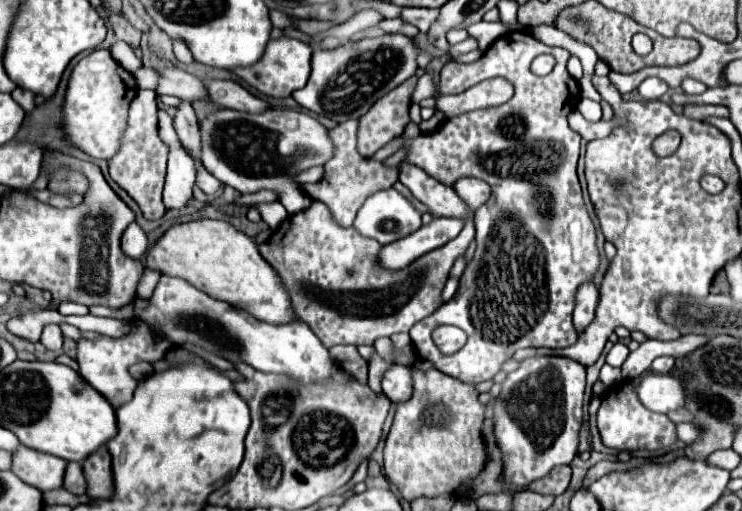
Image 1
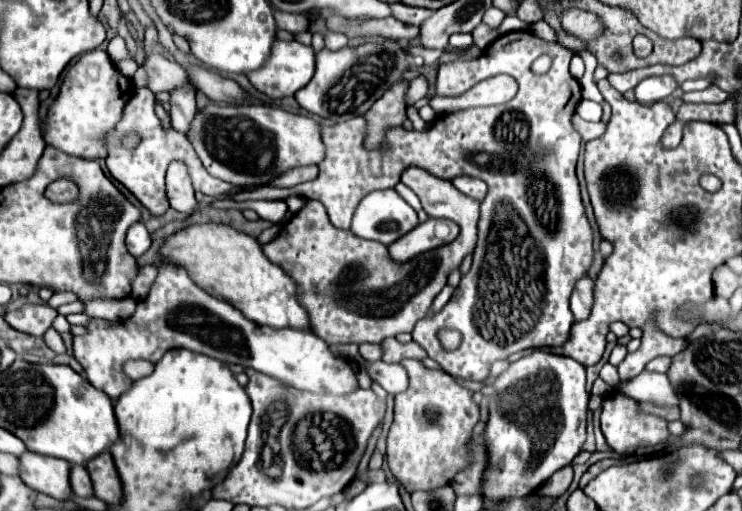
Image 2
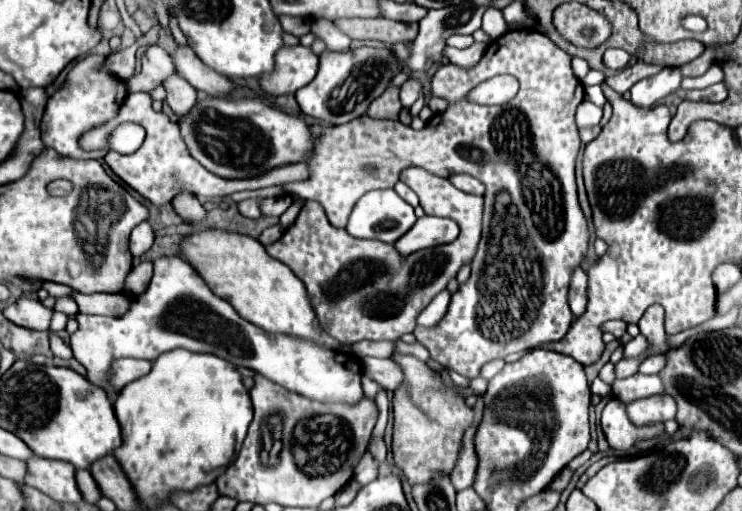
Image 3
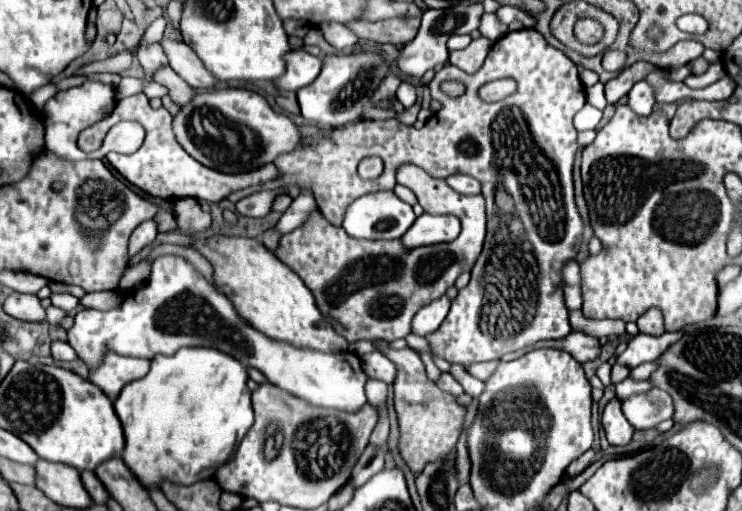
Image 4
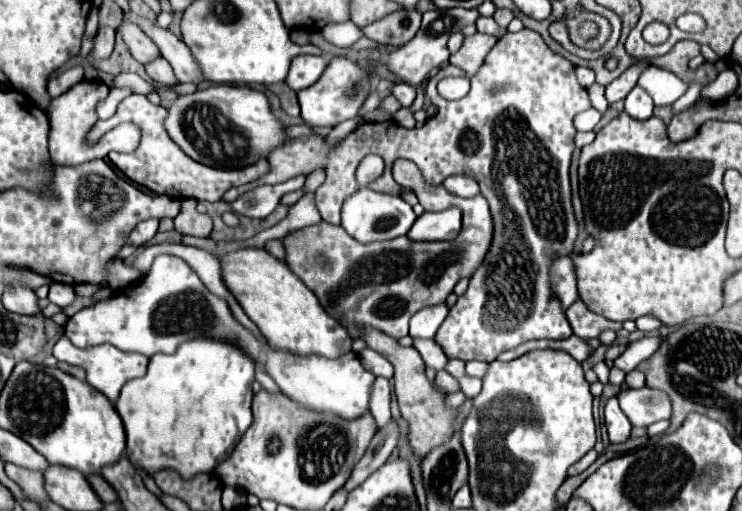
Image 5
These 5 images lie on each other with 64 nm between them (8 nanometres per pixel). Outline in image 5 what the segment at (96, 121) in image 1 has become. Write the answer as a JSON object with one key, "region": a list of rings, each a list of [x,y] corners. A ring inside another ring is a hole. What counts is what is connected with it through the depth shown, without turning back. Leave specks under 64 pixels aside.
{"region":[[[78,82],[70,90],[66,90],[62,96],[50,100],[50,104],[46,108],[50,124],[52,124],[52,132],[48,134],[48,150],[50,150],[50,160],[54,164],[74,166],[74,164],[82,164],[82,162],[88,162],[94,158],[106,158],[108,138],[102,138],[96,146],[86,146],[84,138],[86,138],[86,132],[98,120],[98,114],[96,114],[98,102],[102,102],[108,96],[108,92],[110,92],[110,88],[102,82]]]}

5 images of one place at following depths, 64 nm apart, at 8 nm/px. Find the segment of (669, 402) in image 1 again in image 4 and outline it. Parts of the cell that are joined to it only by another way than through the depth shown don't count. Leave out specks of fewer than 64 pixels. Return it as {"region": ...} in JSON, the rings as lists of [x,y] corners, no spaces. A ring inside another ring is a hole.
{"region":[[[626,378],[626,380],[616,384],[616,398],[618,400],[626,400],[628,396],[634,396],[634,394],[640,394],[640,392],[648,392],[648,390],[652,390],[652,382],[650,380]]]}

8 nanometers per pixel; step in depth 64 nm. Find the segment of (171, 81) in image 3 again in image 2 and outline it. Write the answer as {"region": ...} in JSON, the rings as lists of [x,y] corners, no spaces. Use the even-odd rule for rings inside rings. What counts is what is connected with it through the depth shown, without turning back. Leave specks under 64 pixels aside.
{"region":[[[192,88],[174,90],[170,104],[172,104],[172,108],[170,108],[172,128],[176,132],[182,132],[184,136],[188,136],[192,120],[194,120],[194,114],[196,114],[196,100],[194,100]]]}

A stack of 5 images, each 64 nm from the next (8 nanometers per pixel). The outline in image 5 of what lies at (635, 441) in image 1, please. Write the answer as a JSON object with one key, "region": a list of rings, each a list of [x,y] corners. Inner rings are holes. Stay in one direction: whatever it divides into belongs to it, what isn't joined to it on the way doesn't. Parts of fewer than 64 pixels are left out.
{"region":[[[610,398],[606,402],[606,410],[604,410],[604,424],[608,430],[608,438],[612,444],[620,444],[626,442],[630,438],[630,430],[632,424],[626,418],[626,414],[620,410],[618,406],[618,398]]]}

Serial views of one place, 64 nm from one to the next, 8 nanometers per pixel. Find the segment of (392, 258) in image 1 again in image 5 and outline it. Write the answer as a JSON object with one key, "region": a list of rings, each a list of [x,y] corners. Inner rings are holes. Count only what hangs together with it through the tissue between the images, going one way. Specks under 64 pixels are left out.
{"region":[[[448,208],[442,212],[424,212],[406,236],[412,242],[454,240],[460,234],[460,222],[462,214],[458,208]]]}

